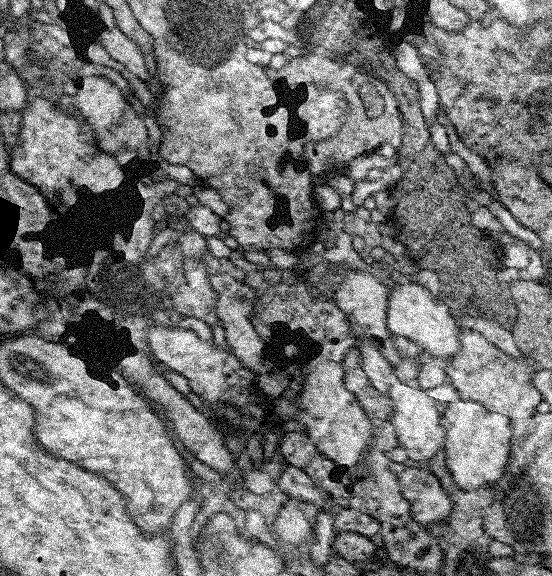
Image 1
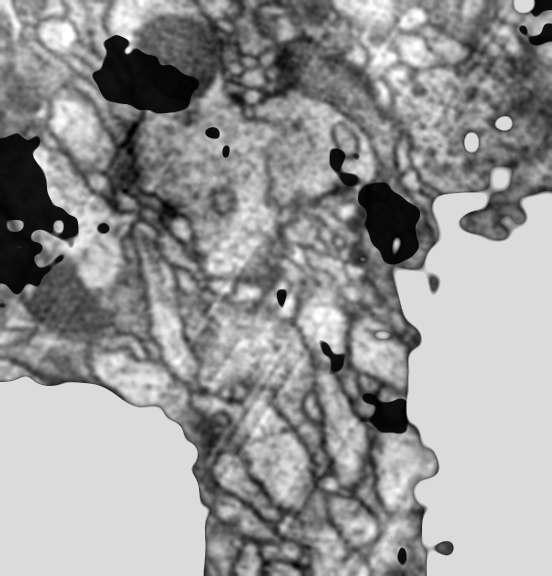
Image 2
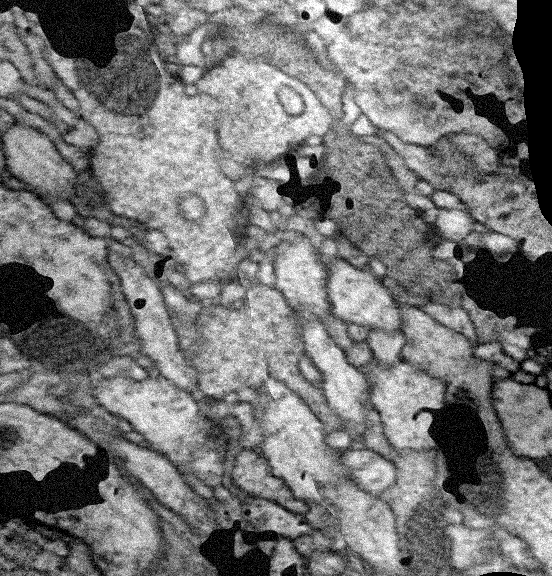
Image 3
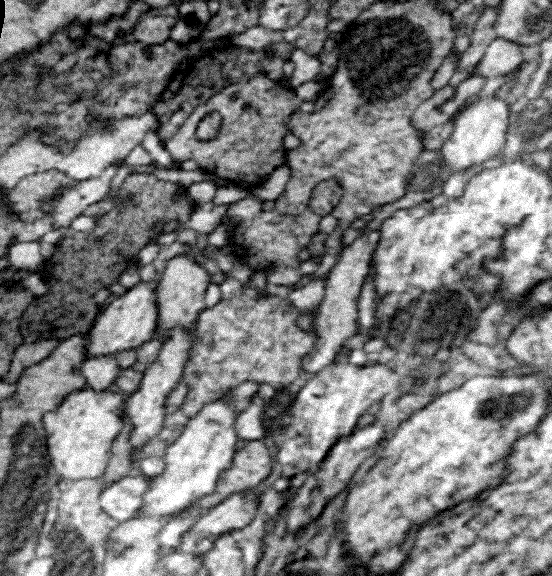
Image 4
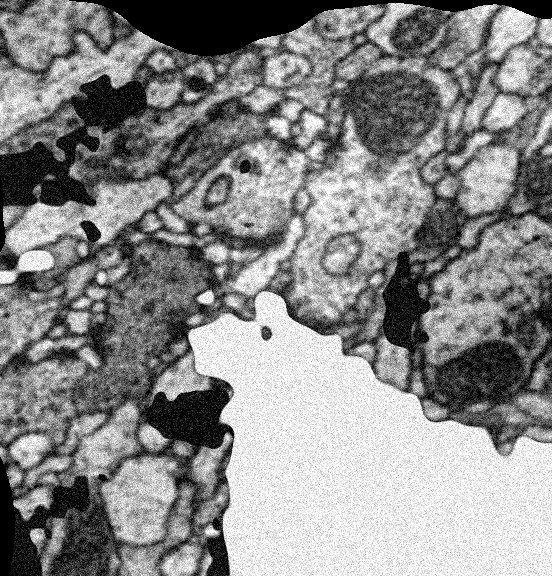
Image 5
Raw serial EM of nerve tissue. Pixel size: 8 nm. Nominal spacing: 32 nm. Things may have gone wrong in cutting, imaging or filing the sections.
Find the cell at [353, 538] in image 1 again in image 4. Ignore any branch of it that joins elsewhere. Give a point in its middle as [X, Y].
[179, 564]

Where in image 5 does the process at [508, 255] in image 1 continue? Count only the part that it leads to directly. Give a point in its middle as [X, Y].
[78, 322]

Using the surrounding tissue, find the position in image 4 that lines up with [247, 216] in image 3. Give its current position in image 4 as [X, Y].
[228, 235]

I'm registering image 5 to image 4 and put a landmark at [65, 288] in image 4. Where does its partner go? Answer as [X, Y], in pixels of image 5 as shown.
[117, 357]

